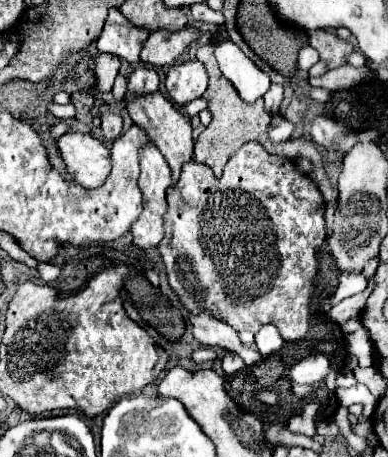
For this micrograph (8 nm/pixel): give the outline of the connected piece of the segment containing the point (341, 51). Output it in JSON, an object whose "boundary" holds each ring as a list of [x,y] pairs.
{"boundary":[[[325,29],[307,31],[309,45],[313,45],[319,51],[319,57],[323,63],[327,63],[329,69],[337,69],[345,65],[345,57],[353,53],[353,45],[343,41],[339,35],[329,33]]]}

